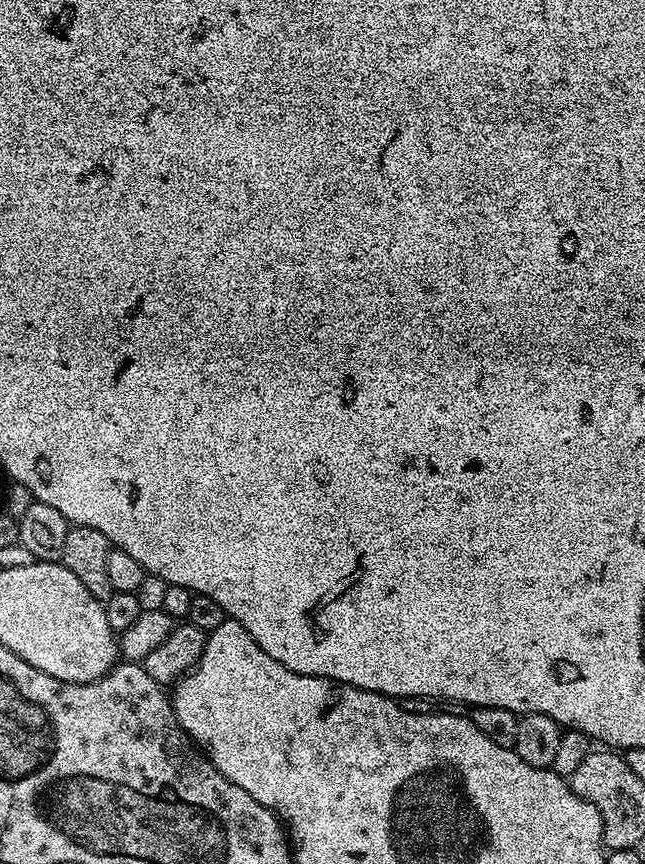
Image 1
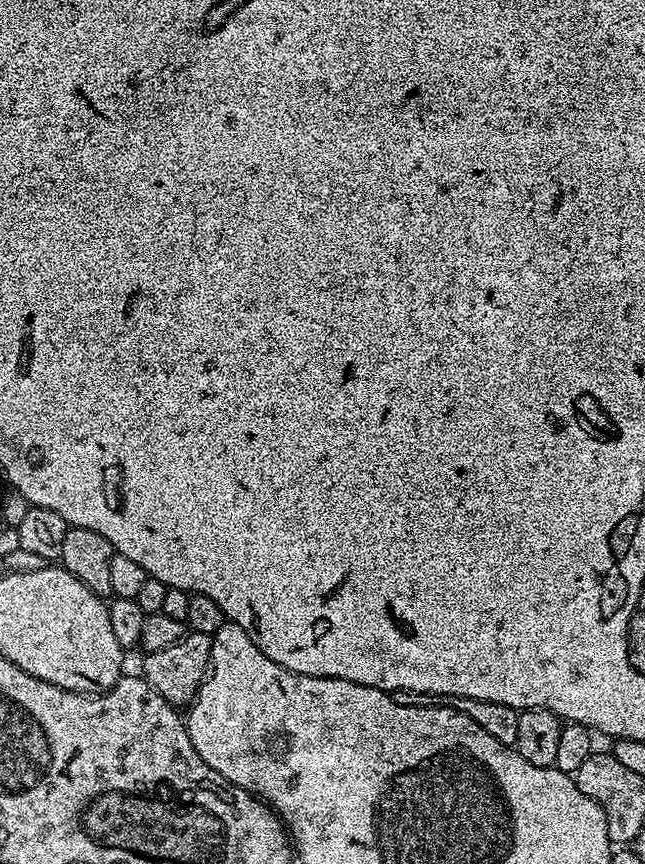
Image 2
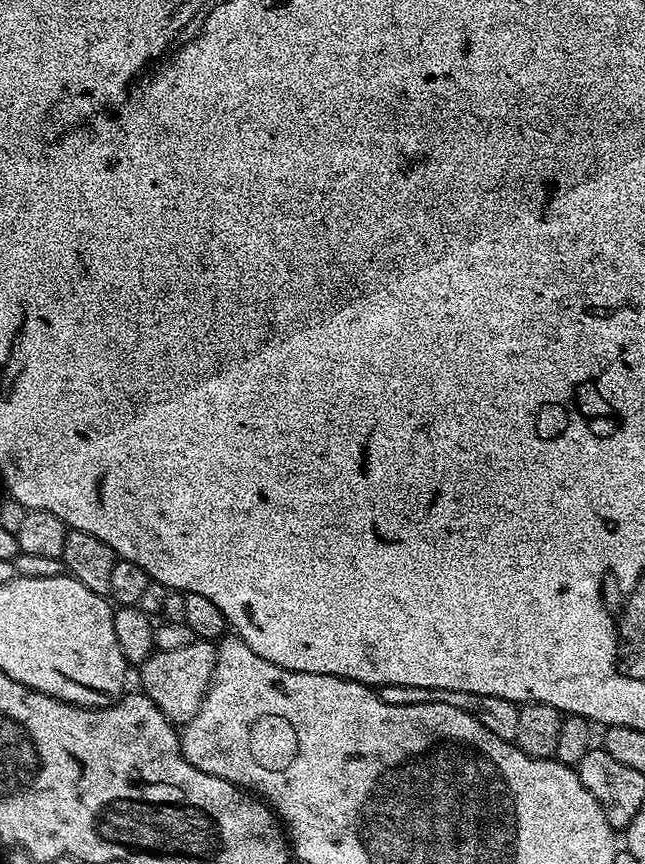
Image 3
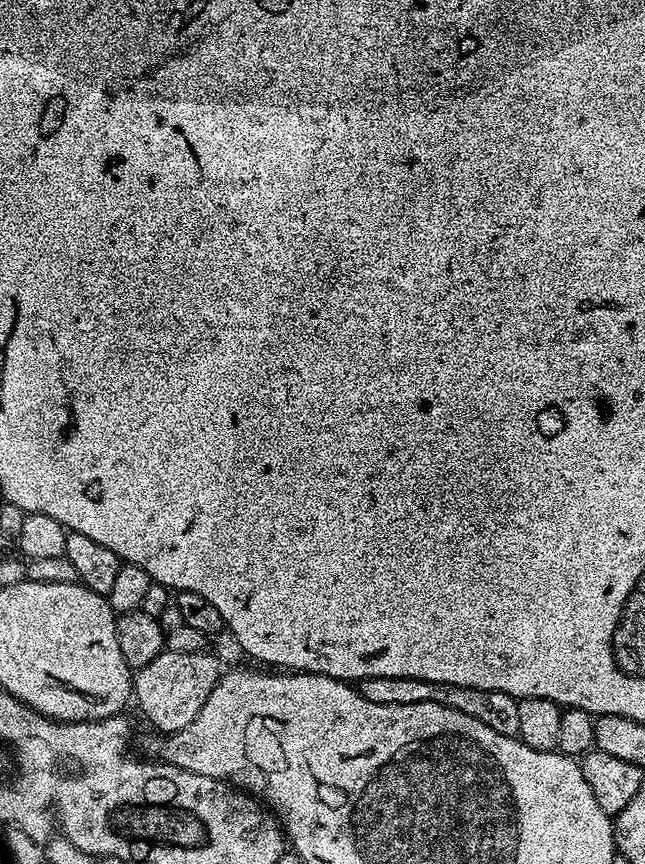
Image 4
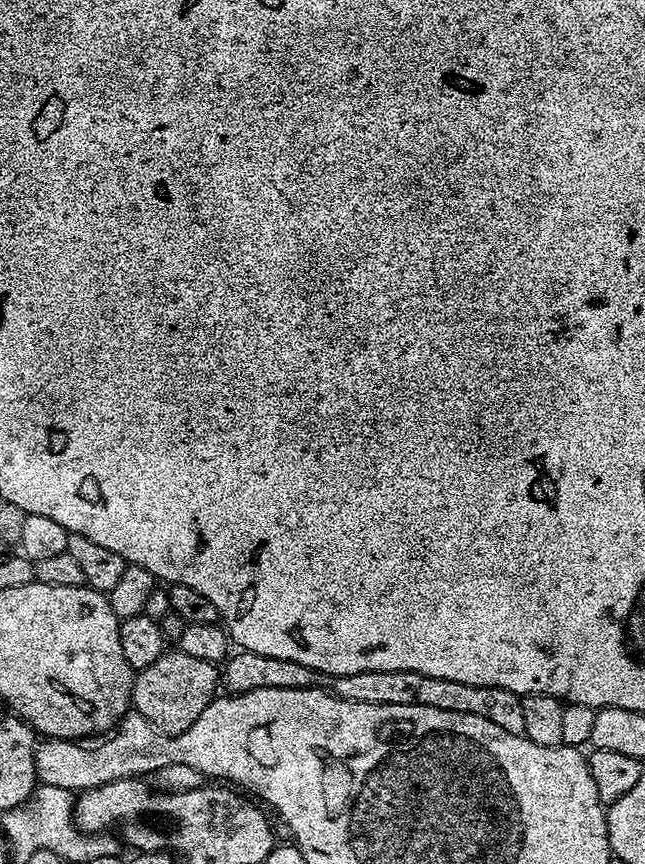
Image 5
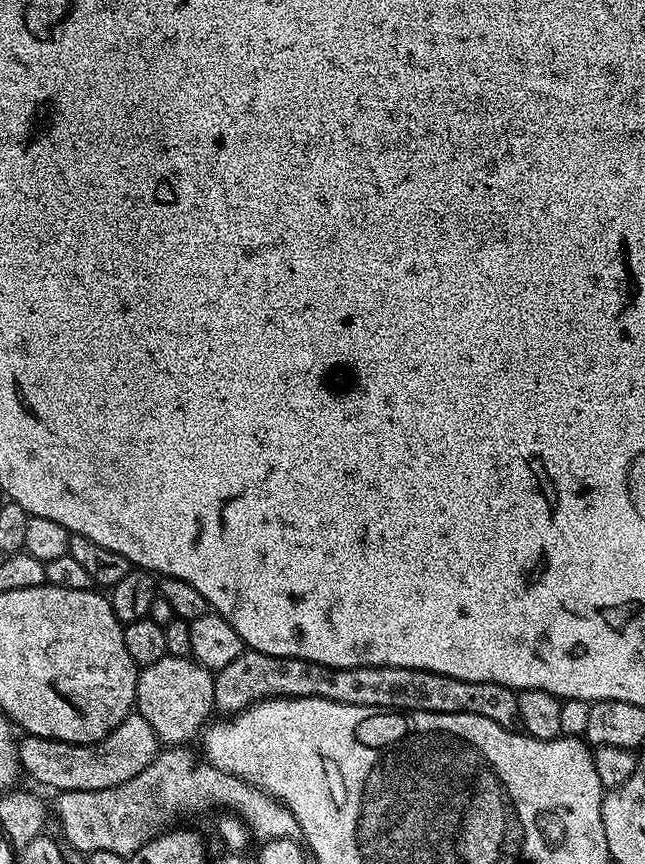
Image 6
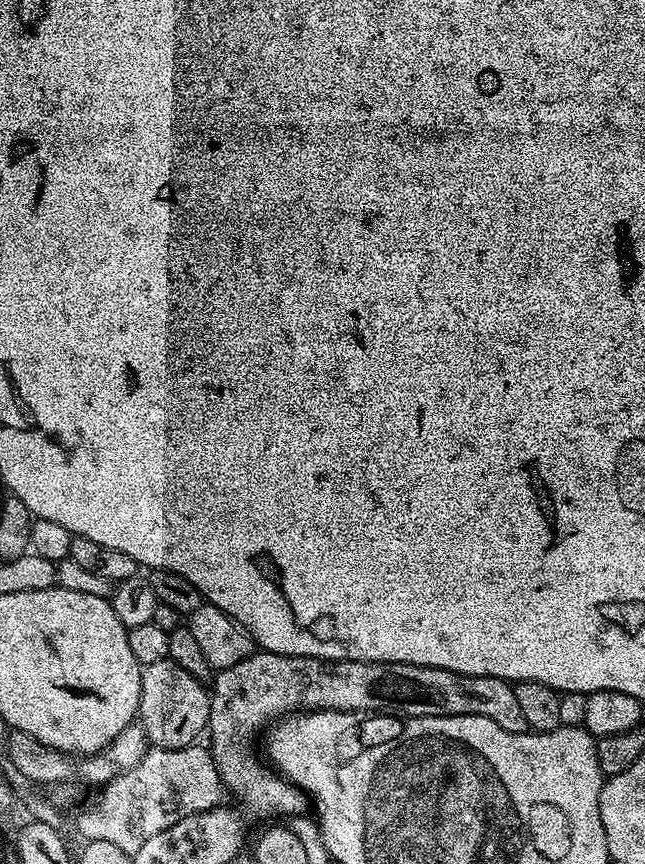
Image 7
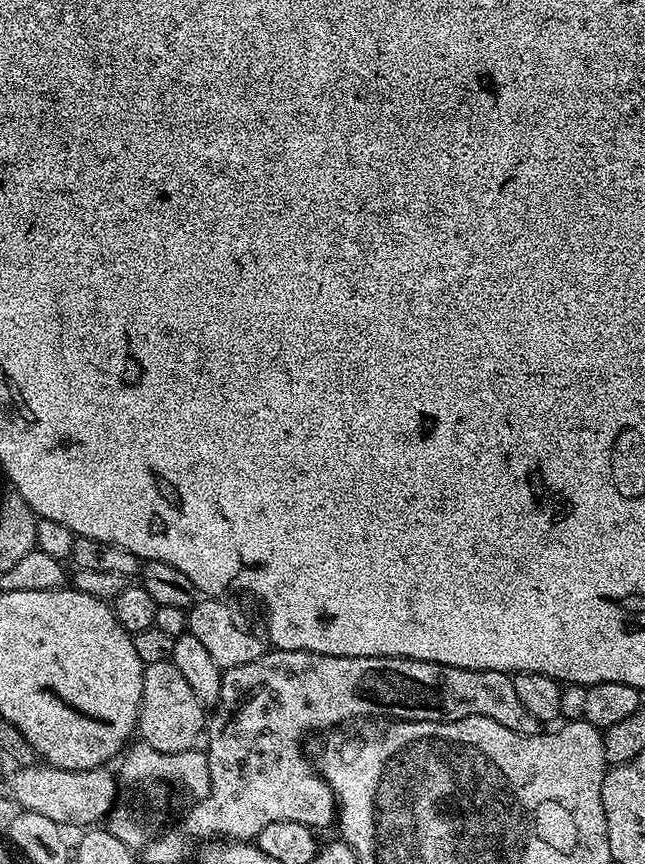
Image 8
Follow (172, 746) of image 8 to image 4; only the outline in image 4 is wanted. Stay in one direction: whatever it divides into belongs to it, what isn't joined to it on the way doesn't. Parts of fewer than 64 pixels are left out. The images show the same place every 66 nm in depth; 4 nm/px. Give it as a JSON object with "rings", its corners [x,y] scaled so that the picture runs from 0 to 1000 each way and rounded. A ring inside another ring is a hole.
{"rings":[[[256,752],[245,757],[245,762],[239,762],[239,766],[209,774],[205,784],[208,815],[217,818],[219,826],[248,846],[243,848],[265,850],[295,840],[295,836],[301,836],[301,831],[307,831],[307,822],[313,822],[313,817],[319,817],[319,808],[326,808],[332,794],[341,788],[344,781],[340,762],[327,759],[326,755],[318,752],[301,757],[282,757]]]}

